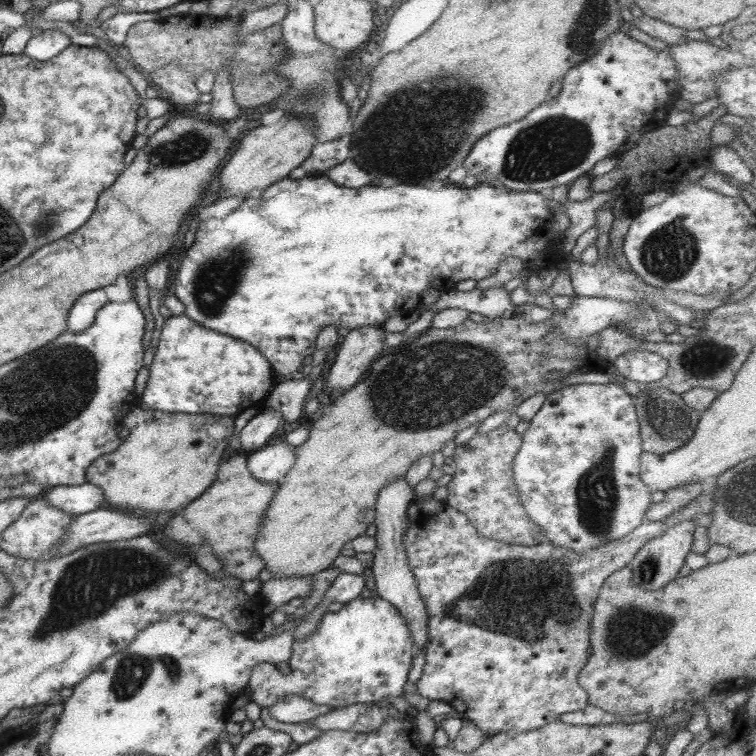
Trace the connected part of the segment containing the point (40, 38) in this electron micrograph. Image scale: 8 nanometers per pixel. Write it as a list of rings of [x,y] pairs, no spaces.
[[[45,30],[32,36],[25,45],[22,54],[36,62],[53,59],[63,48],[69,46],[69,37],[59,30]]]

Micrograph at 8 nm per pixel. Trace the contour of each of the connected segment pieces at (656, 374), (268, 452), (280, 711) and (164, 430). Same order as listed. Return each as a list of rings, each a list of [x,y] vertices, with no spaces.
[[[645,350],[627,351],[615,357],[612,365],[627,380],[635,380],[642,384],[657,382],[666,370],[665,364],[651,364],[651,353]]]
[[[282,438],[249,454],[246,466],[255,480],[279,484],[294,462],[293,447]]]
[[[293,694],[283,696],[275,704],[272,704],[269,707],[269,716],[277,722],[283,722],[283,724],[297,724],[297,722],[310,721],[331,709],[324,705],[311,704],[309,700]]]
[[[134,406],[123,418],[119,427],[129,429],[127,437],[111,453],[96,458],[85,471],[85,480],[102,489],[103,501],[110,508],[154,516],[188,504],[199,498],[213,480],[217,467],[222,460],[223,452],[229,444],[229,438],[235,433],[233,418],[211,418],[209,413],[185,415],[184,413],[161,412],[153,409],[142,409]]]

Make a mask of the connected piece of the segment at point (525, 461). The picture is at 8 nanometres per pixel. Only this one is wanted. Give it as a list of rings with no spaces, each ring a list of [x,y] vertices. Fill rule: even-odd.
[[[615,383],[565,385],[559,390],[549,393],[541,408],[529,420],[528,428],[521,436],[519,450],[515,452],[515,456],[511,460],[511,471],[513,471],[513,483],[515,483],[515,491],[517,491],[517,500],[521,503],[523,511],[527,513],[527,517],[539,527],[539,530],[543,531],[546,544],[551,544],[555,548],[564,548],[570,552],[582,552],[583,550],[598,548],[598,546],[614,542],[629,534],[645,519],[645,511],[649,509],[651,504],[651,490],[639,478],[639,459],[643,450],[633,401],[633,397],[627,394],[623,387],[619,387]]]

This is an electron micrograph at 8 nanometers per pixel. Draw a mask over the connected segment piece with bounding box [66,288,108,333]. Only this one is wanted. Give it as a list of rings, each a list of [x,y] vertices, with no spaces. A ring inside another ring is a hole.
[[[102,288],[79,295],[67,313],[66,330],[79,333],[91,326],[95,313],[107,302],[106,292]]]

